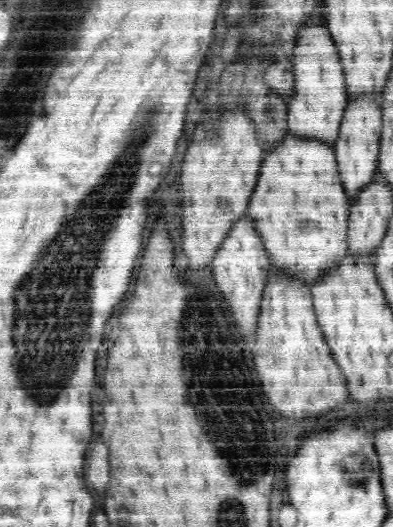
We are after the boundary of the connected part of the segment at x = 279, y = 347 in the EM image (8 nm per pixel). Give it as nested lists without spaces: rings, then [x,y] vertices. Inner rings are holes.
[[[271,267],[262,299],[253,352],[261,356],[255,358],[255,366],[261,388],[273,408],[281,416],[301,420],[345,404],[349,400],[347,384],[343,384],[343,374],[331,358],[323,331],[317,324],[311,288],[278,274]]]

